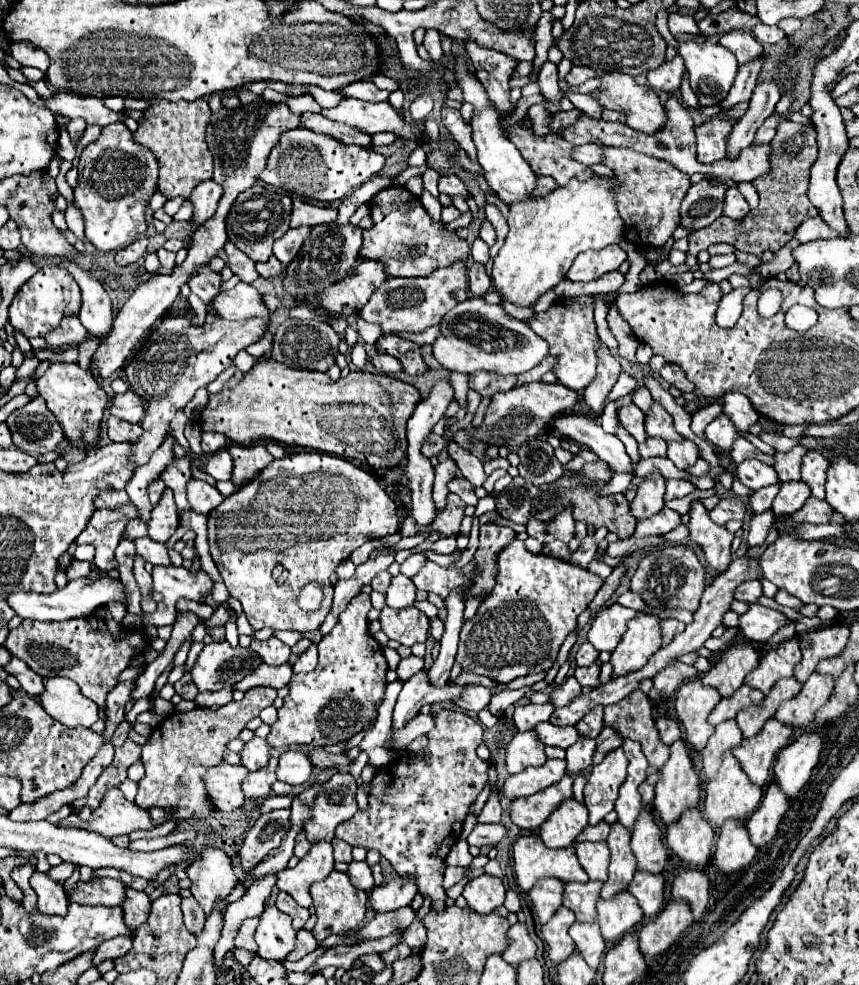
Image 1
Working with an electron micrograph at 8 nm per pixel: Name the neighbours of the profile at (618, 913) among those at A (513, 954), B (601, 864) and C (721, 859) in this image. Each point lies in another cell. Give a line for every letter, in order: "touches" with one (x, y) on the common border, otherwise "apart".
A: apart
B: apart
C: apart

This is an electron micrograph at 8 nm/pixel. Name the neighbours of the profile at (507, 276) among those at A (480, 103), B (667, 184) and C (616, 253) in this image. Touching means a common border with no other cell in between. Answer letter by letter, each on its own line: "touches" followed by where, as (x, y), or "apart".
A: touches (519, 200)
B: touches (616, 204)
C: touches (587, 250)

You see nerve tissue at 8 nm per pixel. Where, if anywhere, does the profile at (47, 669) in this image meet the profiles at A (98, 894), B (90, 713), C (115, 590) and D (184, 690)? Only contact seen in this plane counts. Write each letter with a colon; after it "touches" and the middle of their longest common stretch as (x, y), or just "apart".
A: apart
B: touches (77, 685)
C: touches (58, 621)
D: apart

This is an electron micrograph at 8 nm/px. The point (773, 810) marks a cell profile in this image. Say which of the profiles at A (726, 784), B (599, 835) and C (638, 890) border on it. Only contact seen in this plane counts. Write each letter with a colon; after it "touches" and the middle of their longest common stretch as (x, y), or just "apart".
A: touches (759, 803)
B: apart
C: apart

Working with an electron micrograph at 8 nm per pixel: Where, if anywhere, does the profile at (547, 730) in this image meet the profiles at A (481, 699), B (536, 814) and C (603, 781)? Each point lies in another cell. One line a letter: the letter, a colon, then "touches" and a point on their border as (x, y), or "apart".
A: apart
B: apart
C: apart

